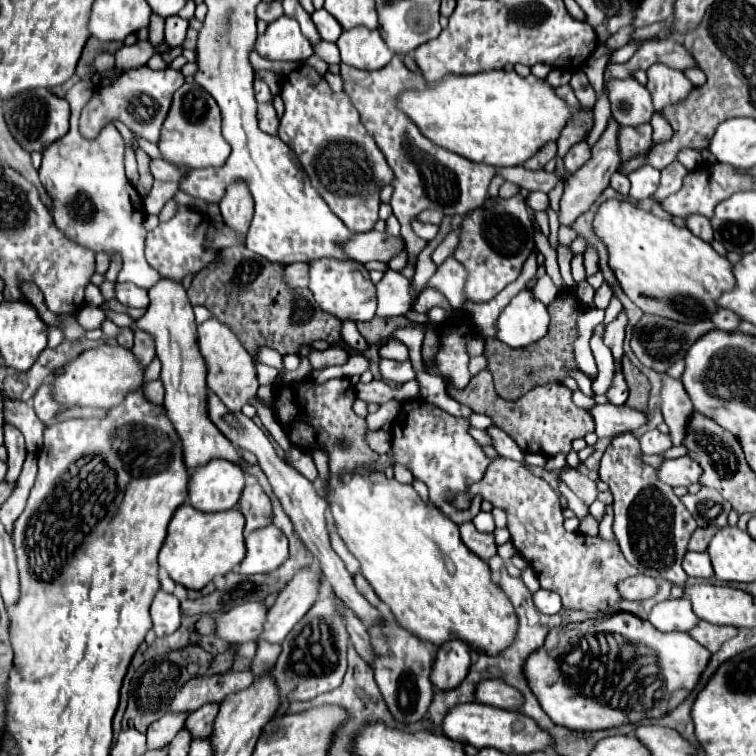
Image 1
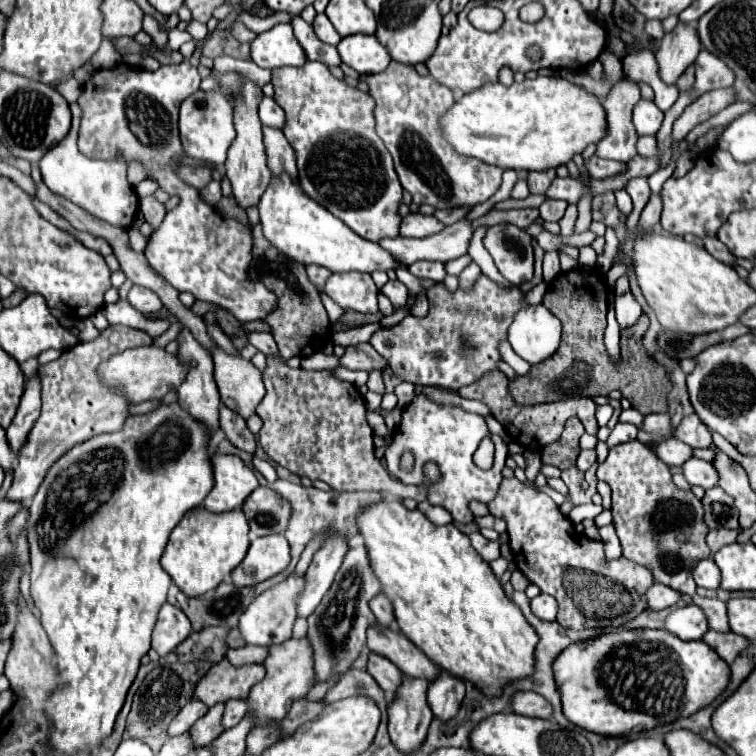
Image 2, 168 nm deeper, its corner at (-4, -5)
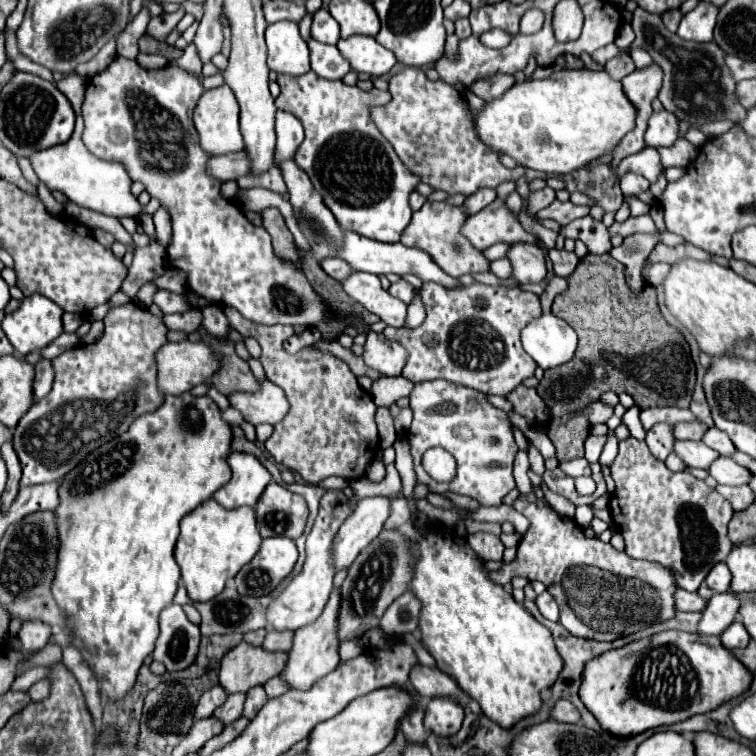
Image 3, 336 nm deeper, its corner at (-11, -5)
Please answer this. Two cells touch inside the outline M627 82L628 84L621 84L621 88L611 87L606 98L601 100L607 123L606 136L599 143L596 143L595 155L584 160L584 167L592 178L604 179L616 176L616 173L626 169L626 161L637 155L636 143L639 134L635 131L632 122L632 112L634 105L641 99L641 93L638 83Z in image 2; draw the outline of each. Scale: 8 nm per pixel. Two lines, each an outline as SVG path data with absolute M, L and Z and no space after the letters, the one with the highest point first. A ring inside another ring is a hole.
M627 82L628 84L621 84L621 88L611 87L606 98L601 100L606 116L607 129L606 136L599 143L596 143L597 151L595 152L595 155L599 158L622 163L626 163L637 155L636 143L639 136L632 122L632 112L634 105L641 99L641 93L638 83Z
M597 155L584 161L584 167L592 178L604 179L605 177L616 176L616 173L626 169L626 163L599 158Z

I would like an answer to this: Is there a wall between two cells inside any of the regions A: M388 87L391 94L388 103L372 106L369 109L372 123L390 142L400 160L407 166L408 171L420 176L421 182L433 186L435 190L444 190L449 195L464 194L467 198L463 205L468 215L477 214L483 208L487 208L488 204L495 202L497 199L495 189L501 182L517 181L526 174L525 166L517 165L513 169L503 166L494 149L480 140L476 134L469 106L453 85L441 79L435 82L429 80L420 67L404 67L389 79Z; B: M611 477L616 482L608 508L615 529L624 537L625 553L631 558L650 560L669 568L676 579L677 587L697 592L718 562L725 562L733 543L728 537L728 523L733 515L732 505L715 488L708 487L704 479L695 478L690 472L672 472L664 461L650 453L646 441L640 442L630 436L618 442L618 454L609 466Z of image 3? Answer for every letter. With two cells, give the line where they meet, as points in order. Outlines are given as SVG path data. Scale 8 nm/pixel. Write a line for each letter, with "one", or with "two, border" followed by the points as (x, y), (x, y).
A: two, border (494, 189), (492, 187), (480, 187), (467, 197)
B: one

